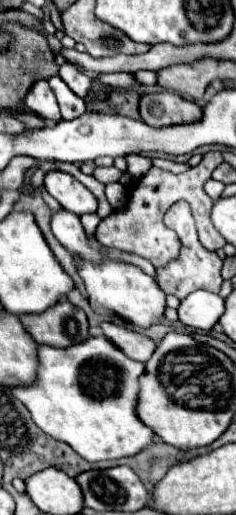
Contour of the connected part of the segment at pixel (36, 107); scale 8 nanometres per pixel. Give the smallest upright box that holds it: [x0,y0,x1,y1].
[26,81,62,123]

